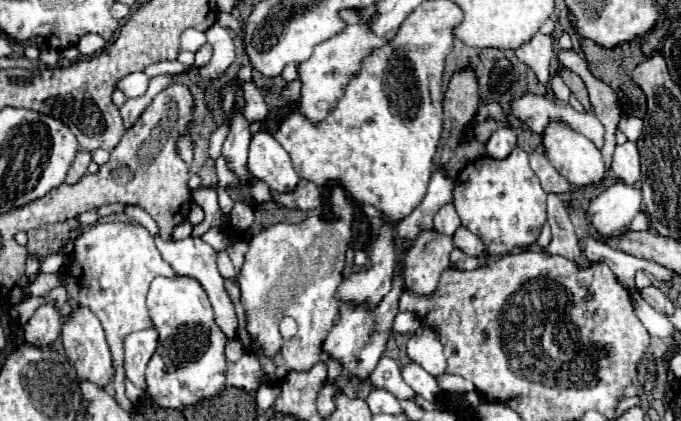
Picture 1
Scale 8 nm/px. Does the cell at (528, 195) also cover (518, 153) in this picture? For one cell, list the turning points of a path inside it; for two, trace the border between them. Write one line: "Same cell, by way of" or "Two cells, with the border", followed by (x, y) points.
Same cell, by way of (527, 191)

